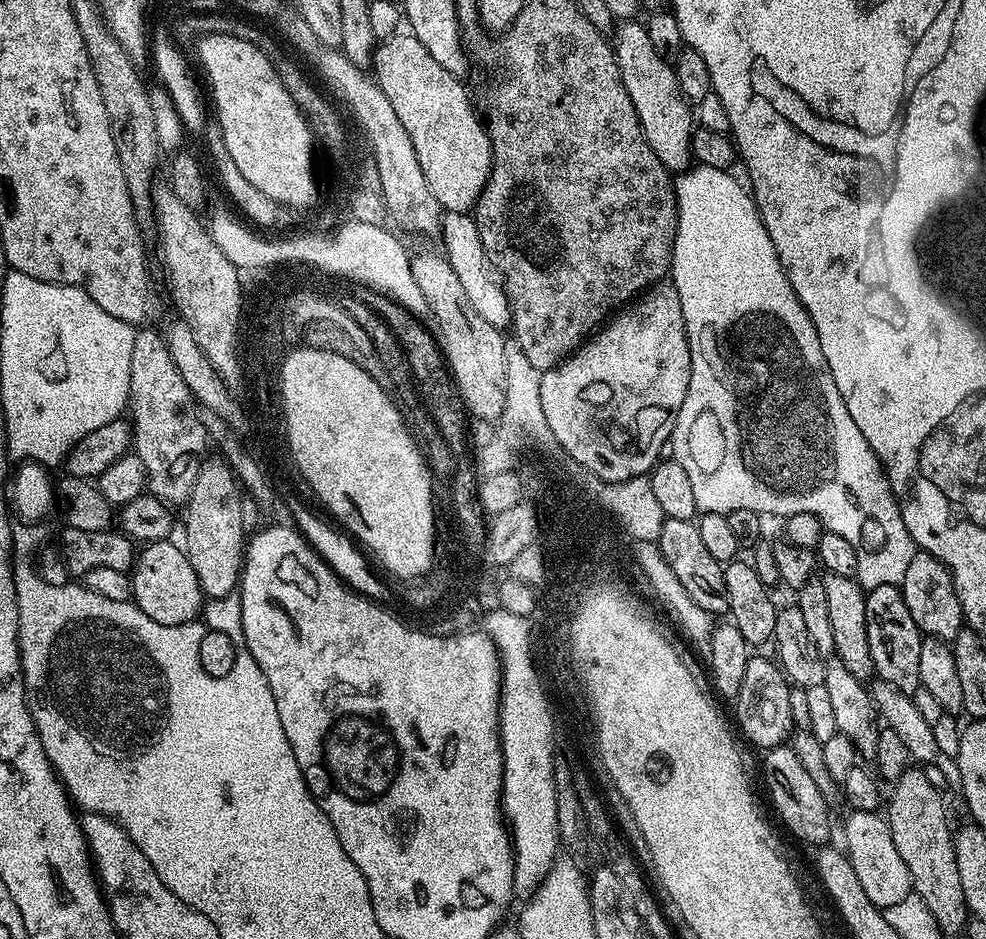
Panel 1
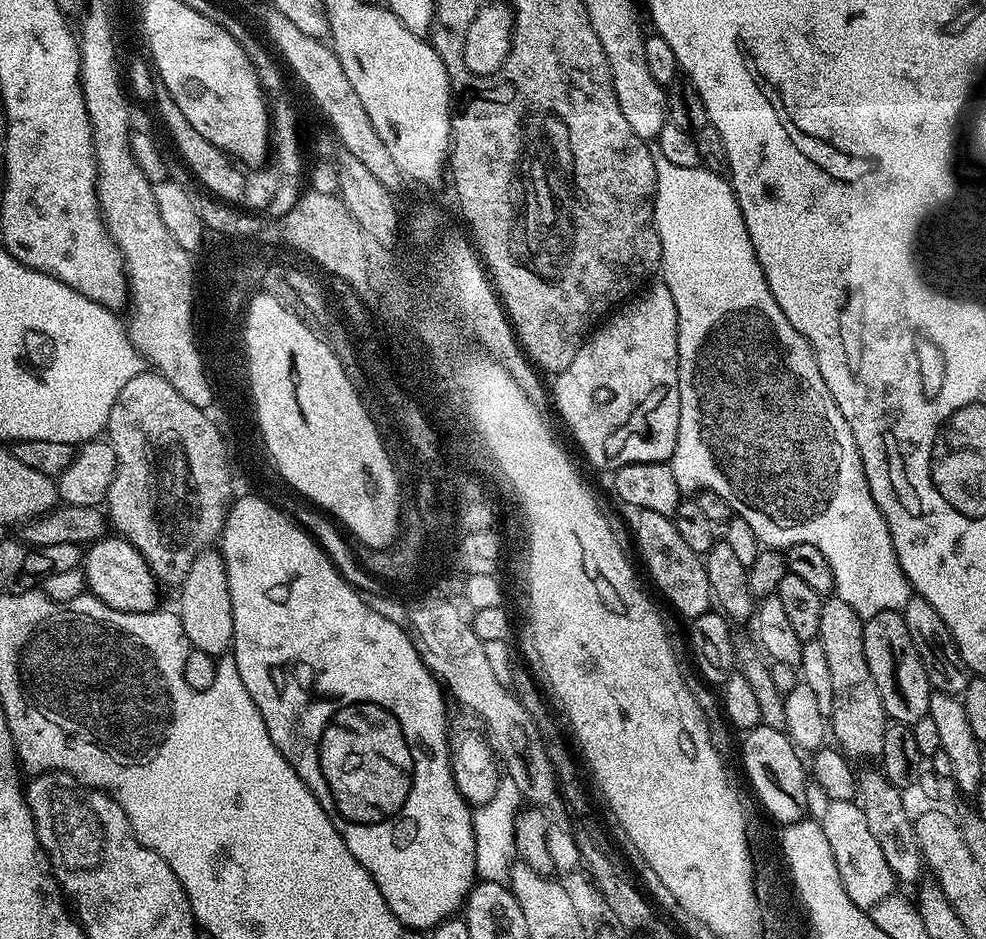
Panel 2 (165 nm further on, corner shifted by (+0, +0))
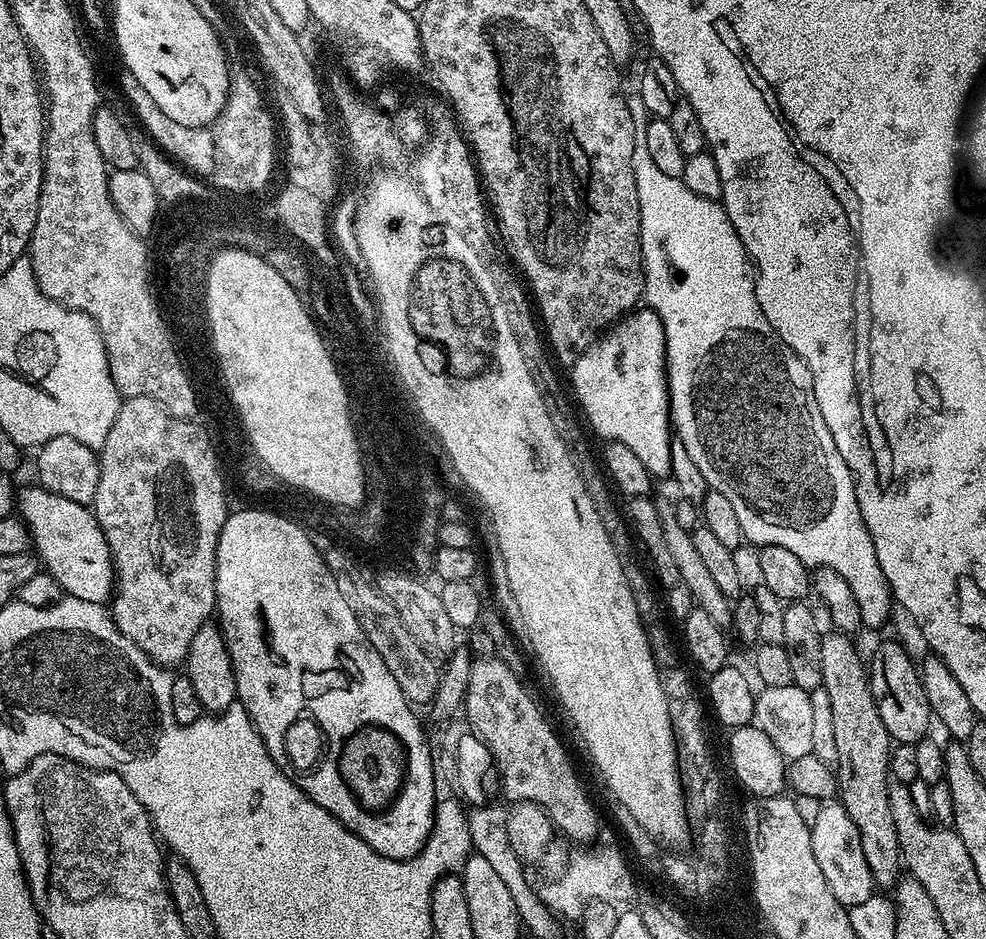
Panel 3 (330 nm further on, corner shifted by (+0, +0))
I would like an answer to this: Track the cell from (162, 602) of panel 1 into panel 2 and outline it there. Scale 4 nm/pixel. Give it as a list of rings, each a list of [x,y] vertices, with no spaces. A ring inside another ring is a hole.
[[[108,534],[104,539],[87,545],[82,556],[82,567],[87,591],[93,592],[100,604],[123,612],[157,611],[161,589],[156,576],[146,558],[142,558],[140,551],[123,536]]]

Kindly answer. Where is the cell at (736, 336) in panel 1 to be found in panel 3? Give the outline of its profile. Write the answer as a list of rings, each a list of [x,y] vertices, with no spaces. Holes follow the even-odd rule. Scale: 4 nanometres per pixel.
[[[634,92],[626,98],[627,108],[634,123],[634,153],[633,161],[634,178],[638,186],[638,202],[640,203],[640,253],[644,263],[644,295],[643,303],[658,314],[658,318],[664,327],[666,338],[666,354],[664,362],[668,378],[668,394],[670,397],[670,420],[674,425],[675,435],[686,446],[690,458],[698,465],[698,470],[706,478],[709,489],[718,494],[726,494],[726,499],[734,505],[738,517],[738,523],[742,525],[742,534],[750,545],[763,546],[777,544],[786,546],[786,550],[798,554],[802,562],[809,566],[829,568],[837,572],[850,586],[850,594],[854,596],[854,602],[858,602],[858,614],[861,625],[866,629],[876,628],[888,620],[888,611],[894,608],[892,592],[888,588],[886,578],[882,574],[882,566],[878,566],[878,554],[874,554],[874,542],[872,535],[866,530],[862,522],[862,510],[858,510],[858,498],[856,487],[852,481],[852,471],[846,466],[842,454],[838,454],[838,446],[834,446],[834,438],[822,419],[822,410],[818,410],[818,398],[814,398],[814,378],[812,372],[782,342],[782,338],[770,326],[766,314],[762,314],[762,306],[758,306],[756,297],[756,276],[754,265],[748,258],[748,252],[742,246],[730,218],[726,214],[723,203],[700,197],[694,191],[688,189],[681,178],[670,178],[654,166],[650,159],[650,153],[646,151],[646,126],[649,122],[648,111],[644,101],[638,92]]]

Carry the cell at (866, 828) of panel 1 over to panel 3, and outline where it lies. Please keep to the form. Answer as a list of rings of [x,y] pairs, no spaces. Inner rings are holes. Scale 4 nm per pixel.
[[[821,803],[818,818],[811,829],[810,846],[814,846],[814,859],[818,861],[818,867],[826,878],[826,886],[830,886],[830,894],[834,894],[834,898],[838,898],[838,902],[847,909],[866,902],[866,898],[874,895],[870,866],[866,866],[866,854],[862,854],[862,838],[858,834],[858,826],[854,826],[843,804]]]

